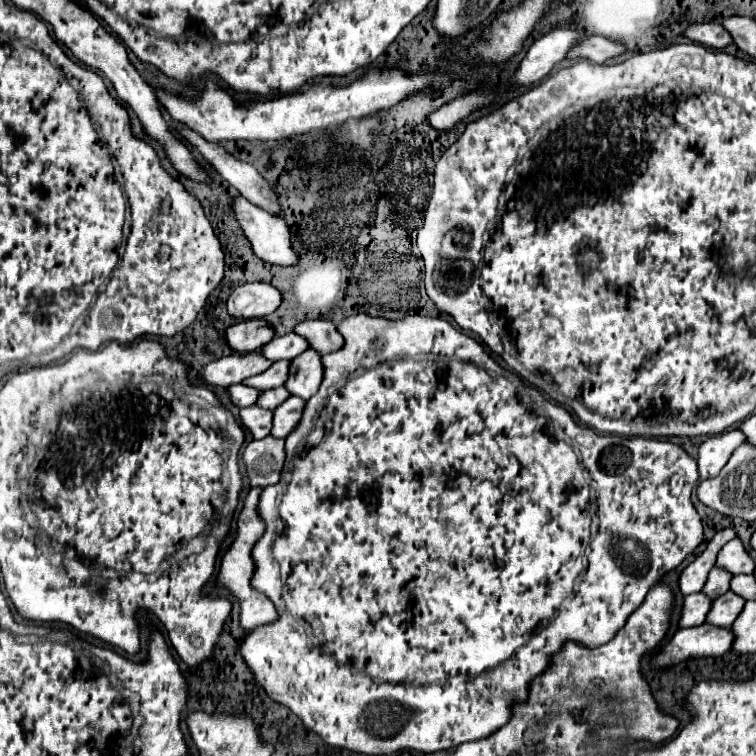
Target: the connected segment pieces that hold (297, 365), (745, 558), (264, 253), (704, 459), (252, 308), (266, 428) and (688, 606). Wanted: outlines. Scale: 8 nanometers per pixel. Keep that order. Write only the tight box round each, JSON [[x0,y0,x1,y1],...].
[[284,348,322,400],[716,538,754,574],[230,196,296,266],[698,428,744,480],[228,282,282,320],[240,406,272,440],[678,592,712,628]]

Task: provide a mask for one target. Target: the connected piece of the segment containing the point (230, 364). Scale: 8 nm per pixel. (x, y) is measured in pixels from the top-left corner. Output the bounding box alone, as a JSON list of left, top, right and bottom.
[198,352,270,386]

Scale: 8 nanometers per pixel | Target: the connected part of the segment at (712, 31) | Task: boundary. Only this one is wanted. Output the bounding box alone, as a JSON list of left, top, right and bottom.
[684,24,732,48]

